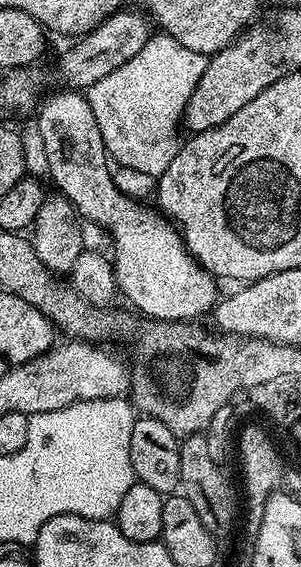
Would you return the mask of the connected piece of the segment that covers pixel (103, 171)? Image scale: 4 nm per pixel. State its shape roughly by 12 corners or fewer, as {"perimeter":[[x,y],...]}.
{"perimeter":[[81,91],[38,106],[55,189],[112,237],[119,293],[186,322],[217,279],[112,179]]}

